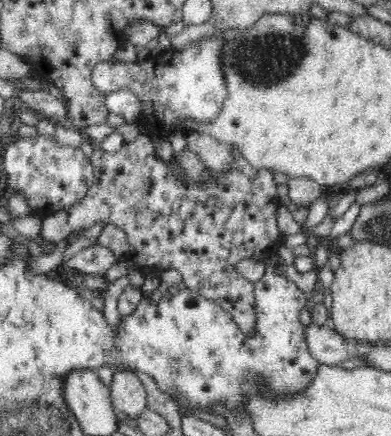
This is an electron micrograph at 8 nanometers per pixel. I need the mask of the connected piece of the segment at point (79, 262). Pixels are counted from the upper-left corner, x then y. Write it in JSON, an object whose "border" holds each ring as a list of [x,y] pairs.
{"border":[[[99,244],[80,250],[63,265],[70,271],[87,273],[88,275],[102,275],[111,273],[115,265],[115,255],[107,247]]]}

